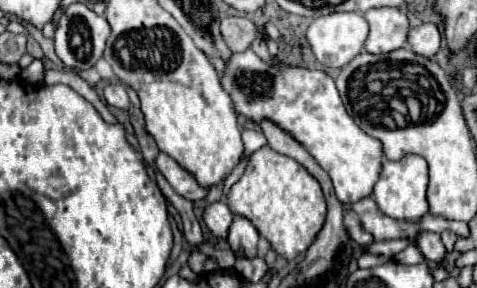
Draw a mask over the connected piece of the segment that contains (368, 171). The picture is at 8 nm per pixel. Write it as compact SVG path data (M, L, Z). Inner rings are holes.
M269 43L269 53L277 65L265 63L253 49L231 53L225 61L221 85L231 95L235 113L257 123L271 121L299 141L329 173L339 201L361 201L369 197L381 171L381 143L359 129L347 115L333 77L325 71L285 65L277 59L277 43ZM247 73L253 77L245 79Z

